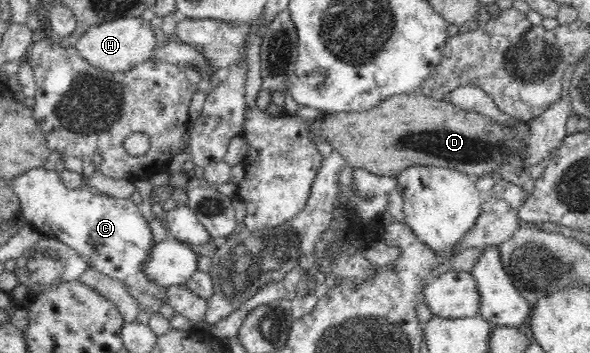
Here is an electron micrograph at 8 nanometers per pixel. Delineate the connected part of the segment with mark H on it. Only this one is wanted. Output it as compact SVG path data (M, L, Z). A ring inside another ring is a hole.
M123 17L115 21L103 22L90 27L77 41L78 52L95 68L107 72L123 72L152 60L157 37L151 22L139 17Z

